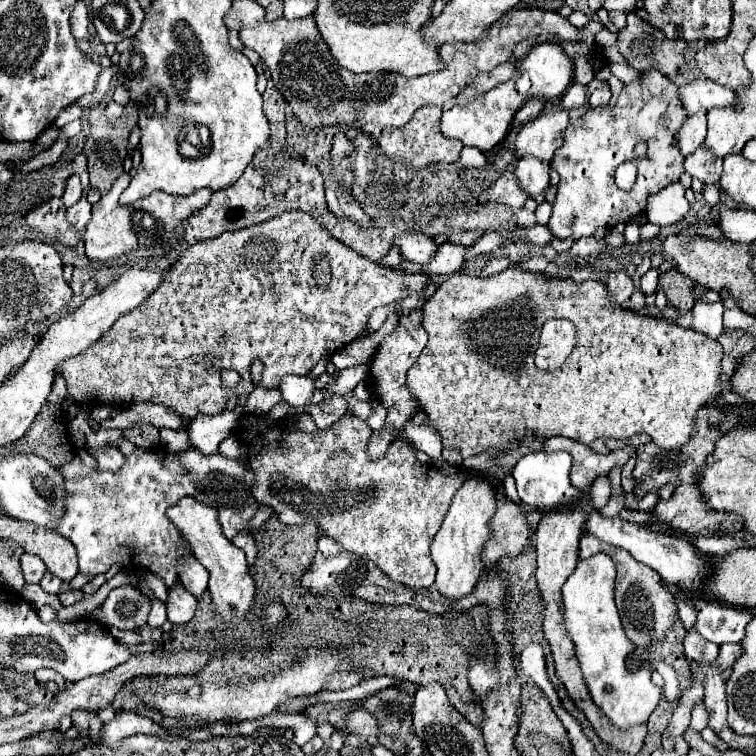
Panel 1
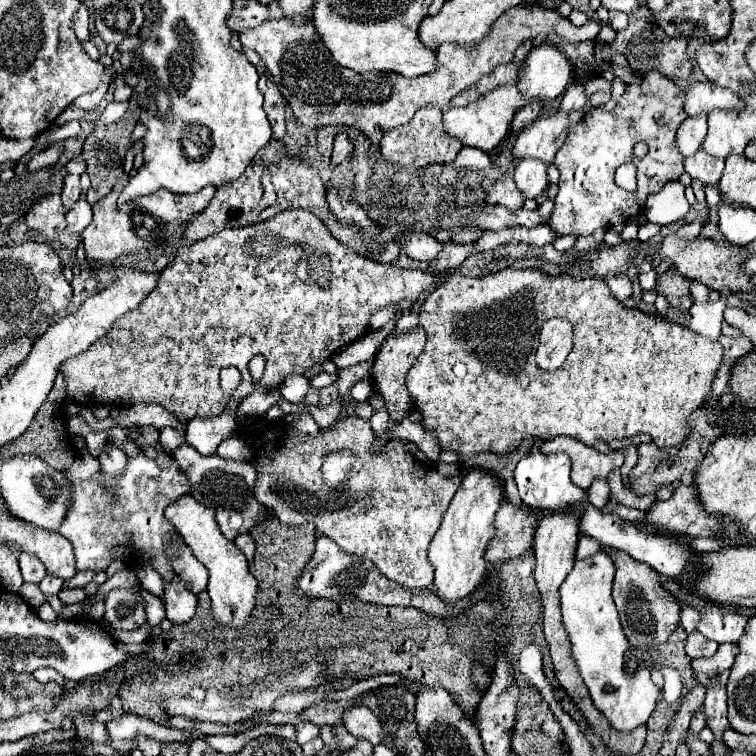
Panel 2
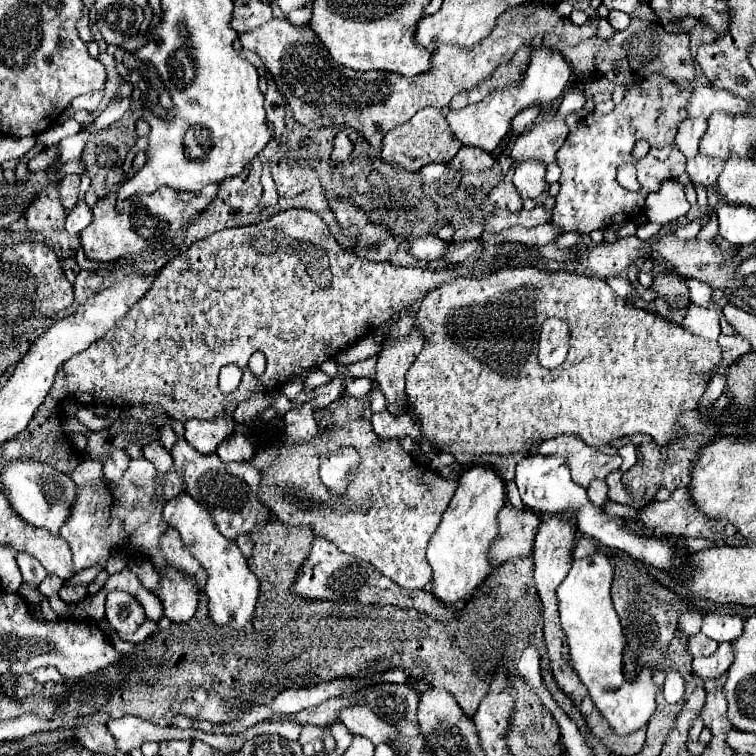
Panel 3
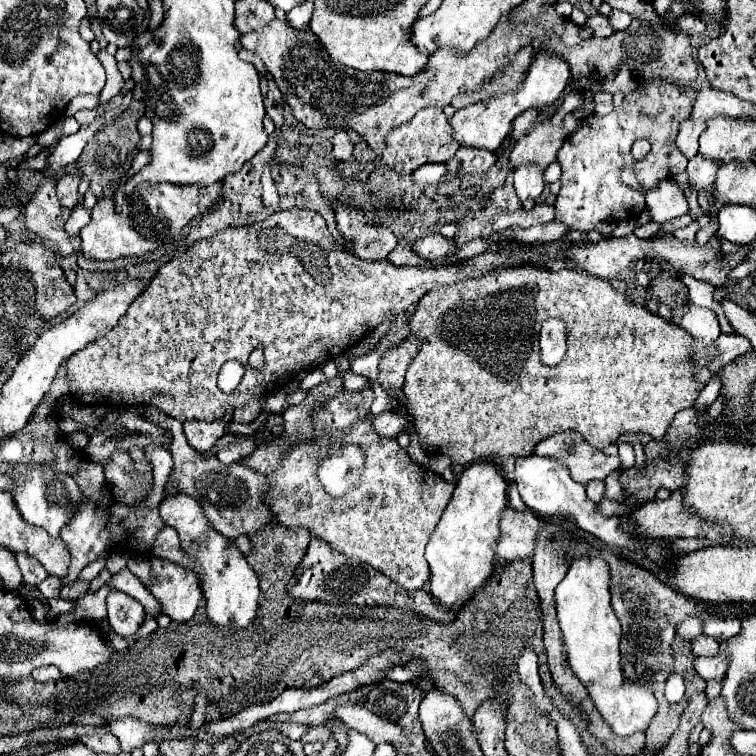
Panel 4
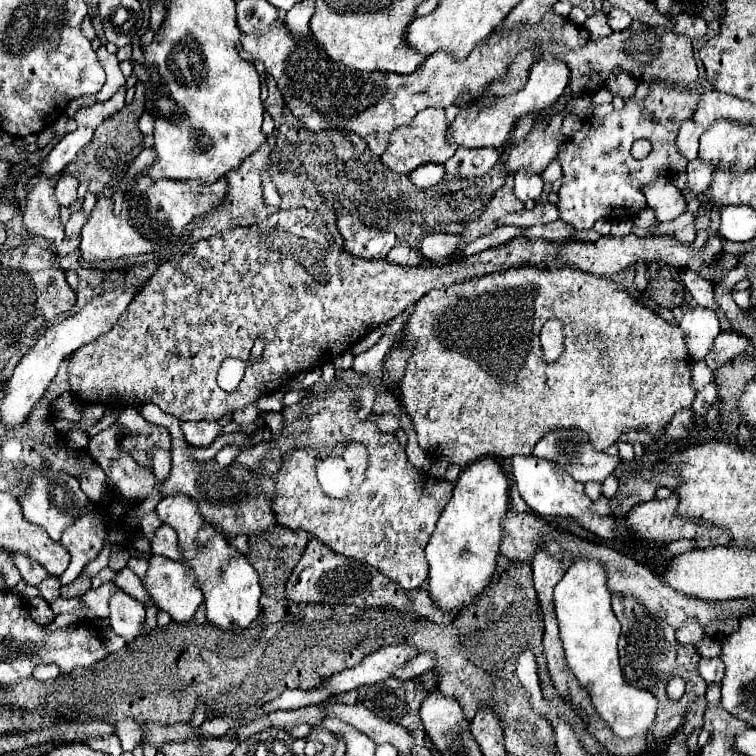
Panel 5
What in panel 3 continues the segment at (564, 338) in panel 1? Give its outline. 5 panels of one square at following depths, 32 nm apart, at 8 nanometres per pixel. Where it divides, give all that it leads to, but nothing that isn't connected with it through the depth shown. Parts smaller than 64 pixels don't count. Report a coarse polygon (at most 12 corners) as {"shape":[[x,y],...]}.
{"shape":[[560,318],[540,330],[538,360],[558,368],[568,354],[570,330]]}

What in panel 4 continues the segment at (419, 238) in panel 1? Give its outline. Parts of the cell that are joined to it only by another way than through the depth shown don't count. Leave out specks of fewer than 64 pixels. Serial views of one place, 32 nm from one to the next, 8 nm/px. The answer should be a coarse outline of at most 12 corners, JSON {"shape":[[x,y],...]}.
{"shape":[[432,234],[412,250],[424,260],[444,260],[456,238]]}

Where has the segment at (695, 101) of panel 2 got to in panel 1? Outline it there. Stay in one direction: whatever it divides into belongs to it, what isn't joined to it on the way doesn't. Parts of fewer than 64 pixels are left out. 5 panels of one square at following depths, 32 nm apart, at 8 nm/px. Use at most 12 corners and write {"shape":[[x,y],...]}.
{"shape":[[712,80],[680,86],[692,116],[700,110],[736,106],[736,92]]}

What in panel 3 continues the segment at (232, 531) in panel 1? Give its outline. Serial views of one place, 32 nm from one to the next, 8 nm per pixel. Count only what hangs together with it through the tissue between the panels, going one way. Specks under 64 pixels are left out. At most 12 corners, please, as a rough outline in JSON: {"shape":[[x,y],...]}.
{"shape":[[186,442],[170,453],[184,492],[208,508],[228,540],[270,520],[260,472],[224,464]]}

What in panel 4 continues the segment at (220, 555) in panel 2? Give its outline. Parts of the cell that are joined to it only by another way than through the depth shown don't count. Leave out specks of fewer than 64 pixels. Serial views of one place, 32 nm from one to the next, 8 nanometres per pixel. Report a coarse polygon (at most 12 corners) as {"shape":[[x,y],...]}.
{"shape":[[186,494],[158,510],[196,562],[208,618],[246,628],[260,586]]}

